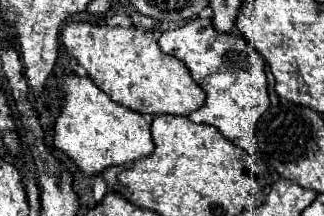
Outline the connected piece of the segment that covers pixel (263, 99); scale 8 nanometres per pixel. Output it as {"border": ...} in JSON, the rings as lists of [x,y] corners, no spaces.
{"border":[[[196,18],[180,28],[164,32],[158,44],[166,54],[182,60],[192,72],[192,78],[206,92],[204,106],[190,112],[188,120],[210,124],[218,128],[228,140],[238,140],[246,134],[252,134],[254,124],[266,112],[270,100],[264,74],[264,58],[252,46],[248,52],[248,42],[242,34],[216,32],[210,18]]]}

